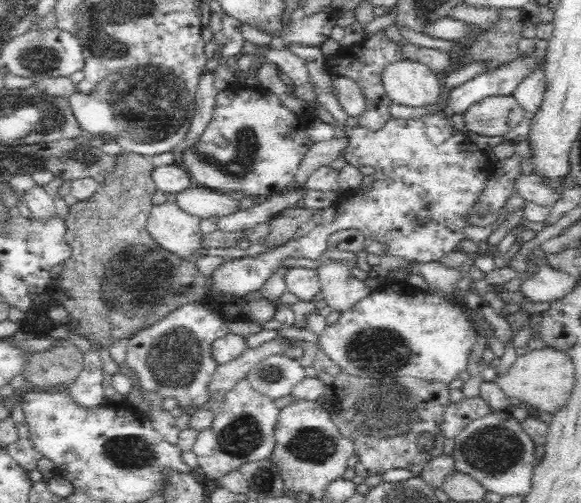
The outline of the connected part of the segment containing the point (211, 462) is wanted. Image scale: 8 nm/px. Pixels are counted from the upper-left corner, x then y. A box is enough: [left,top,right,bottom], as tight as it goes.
[191,379,279,479]

